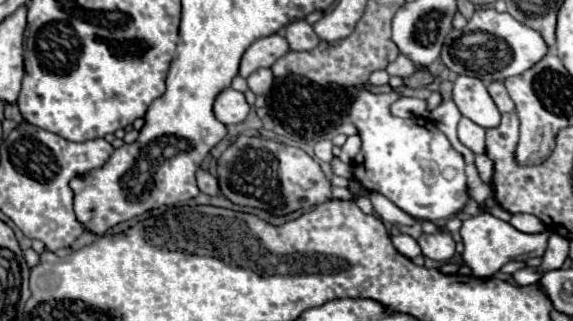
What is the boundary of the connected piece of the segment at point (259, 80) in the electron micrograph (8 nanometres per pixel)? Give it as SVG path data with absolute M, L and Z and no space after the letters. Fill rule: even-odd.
M260 68L258 72L254 72L250 78L248 78L248 86L250 90L258 96L258 94L268 94L270 88L272 88L272 82L274 82L274 76L268 68Z

